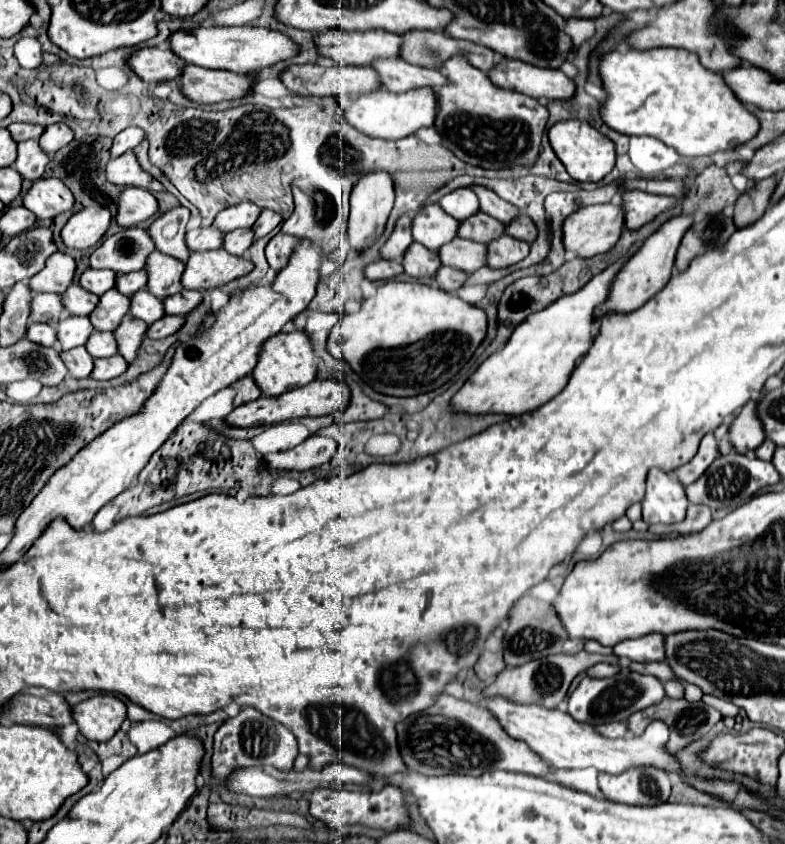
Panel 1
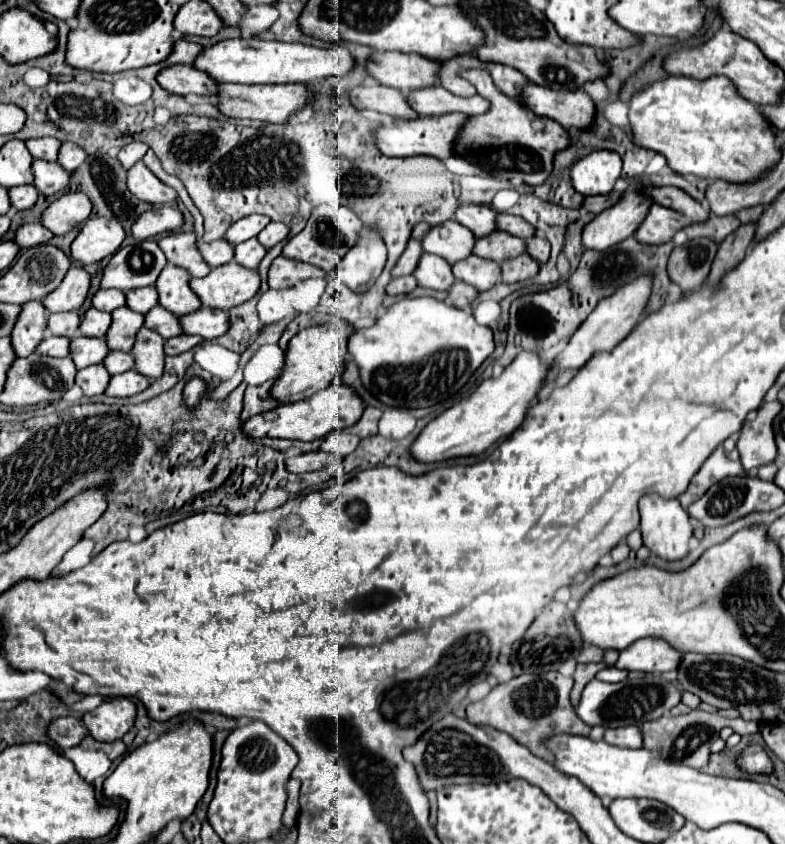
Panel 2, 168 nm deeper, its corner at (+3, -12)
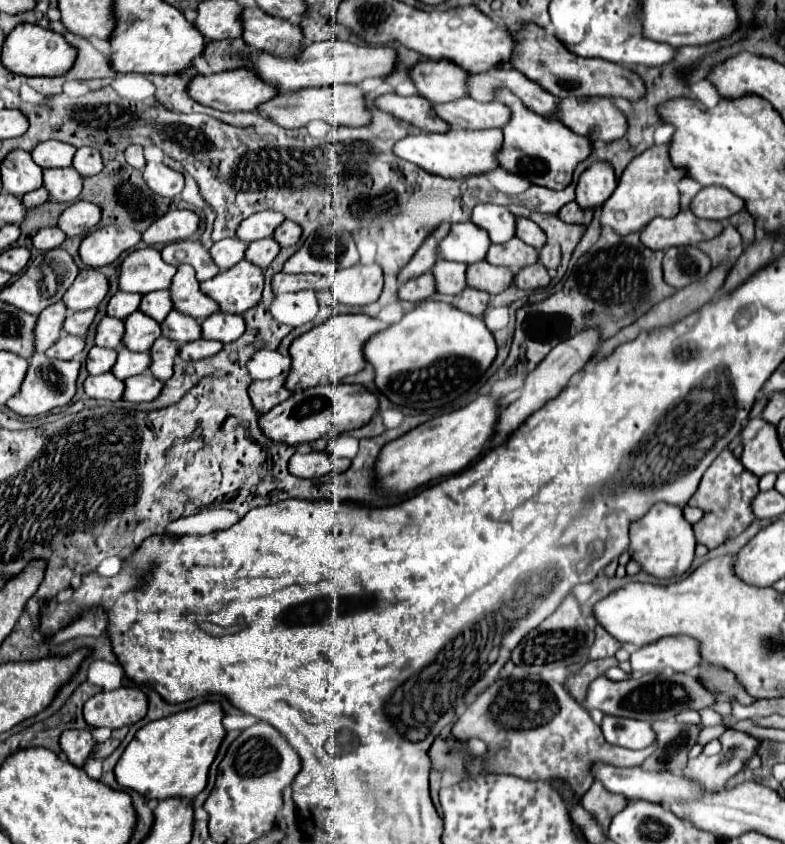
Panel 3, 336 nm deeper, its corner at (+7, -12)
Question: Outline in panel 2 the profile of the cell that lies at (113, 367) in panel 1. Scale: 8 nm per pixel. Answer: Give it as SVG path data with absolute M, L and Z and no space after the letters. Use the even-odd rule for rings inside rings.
M135 369L125 371L121 375L111 377L105 395L109 395L109 397L131 397L131 395L137 395L137 393L145 391L149 387L149 383L151 381L145 375L137 373Z

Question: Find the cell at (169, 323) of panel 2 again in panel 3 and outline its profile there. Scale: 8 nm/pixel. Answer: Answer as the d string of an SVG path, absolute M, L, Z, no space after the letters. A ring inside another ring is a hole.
M169 311L169 315L165 317L165 321L161 323L161 335L165 335L167 339L173 339L177 345L181 343L189 343L201 337L201 325L191 319L185 313L179 311Z

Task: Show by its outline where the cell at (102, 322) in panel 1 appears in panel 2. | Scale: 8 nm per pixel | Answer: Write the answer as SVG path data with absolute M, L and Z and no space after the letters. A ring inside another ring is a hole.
M121 307L121 309L113 311L111 315L113 315L113 323L111 323L109 335L107 335L109 349L131 351L133 343L135 343L135 335L145 323L145 315L131 311L129 307Z

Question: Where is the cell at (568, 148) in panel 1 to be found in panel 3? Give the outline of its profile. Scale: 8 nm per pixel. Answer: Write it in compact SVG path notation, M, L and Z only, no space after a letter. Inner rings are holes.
M595 161L589 165L577 181L577 203L581 207L601 207L617 187L617 177L613 167L605 161Z

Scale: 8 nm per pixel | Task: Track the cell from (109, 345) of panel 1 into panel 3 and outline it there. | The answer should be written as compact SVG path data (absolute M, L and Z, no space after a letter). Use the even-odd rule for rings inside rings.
M121 349L119 355L117 355L117 363L113 365L113 375L117 379L127 379L127 377L133 377L133 375L139 375L143 371L147 371L149 367L149 355L147 353L133 353L129 349Z

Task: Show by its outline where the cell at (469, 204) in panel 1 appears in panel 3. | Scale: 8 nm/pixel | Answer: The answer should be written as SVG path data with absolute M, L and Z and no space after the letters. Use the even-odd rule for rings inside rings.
M477 205L471 213L471 223L485 229L493 243L505 243L515 237L515 215L501 205Z

